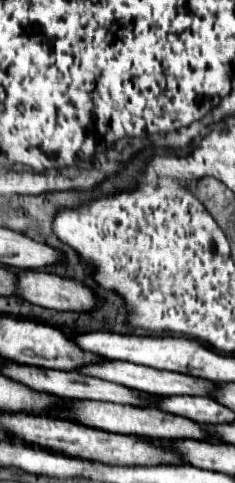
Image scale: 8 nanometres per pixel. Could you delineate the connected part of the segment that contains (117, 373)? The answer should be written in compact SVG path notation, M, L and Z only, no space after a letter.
M109 360L103 364L83 366L77 372L89 374L95 378L103 378L109 382L117 382L135 390L143 390L159 396L207 396L207 388L211 388L209 380L199 380L193 376L183 376L179 372L167 372L157 368L147 368L131 362Z

